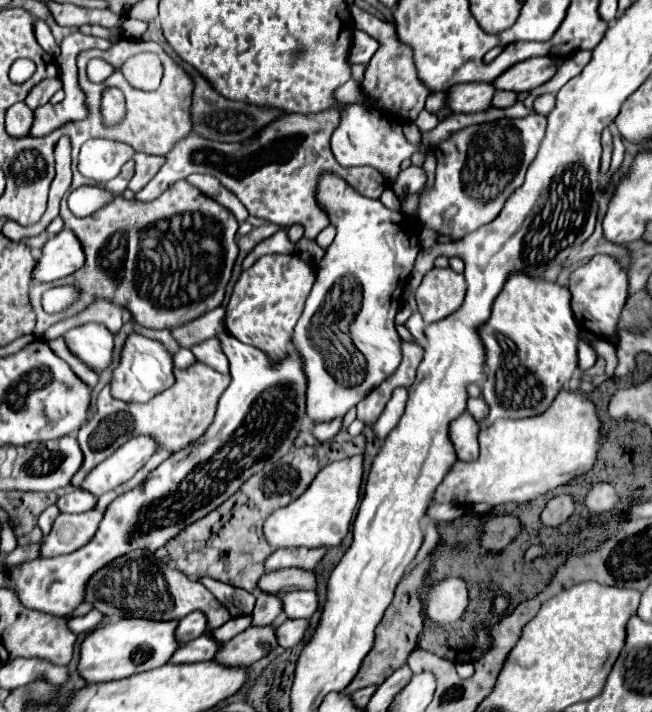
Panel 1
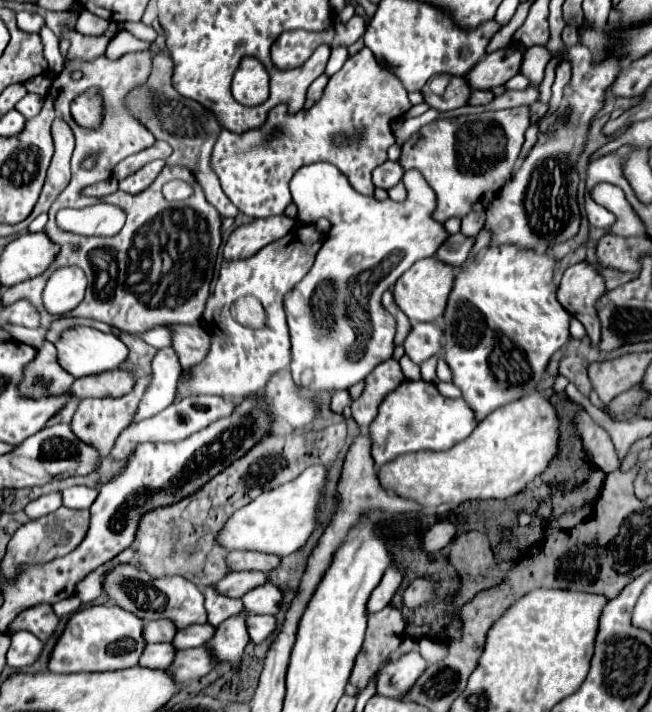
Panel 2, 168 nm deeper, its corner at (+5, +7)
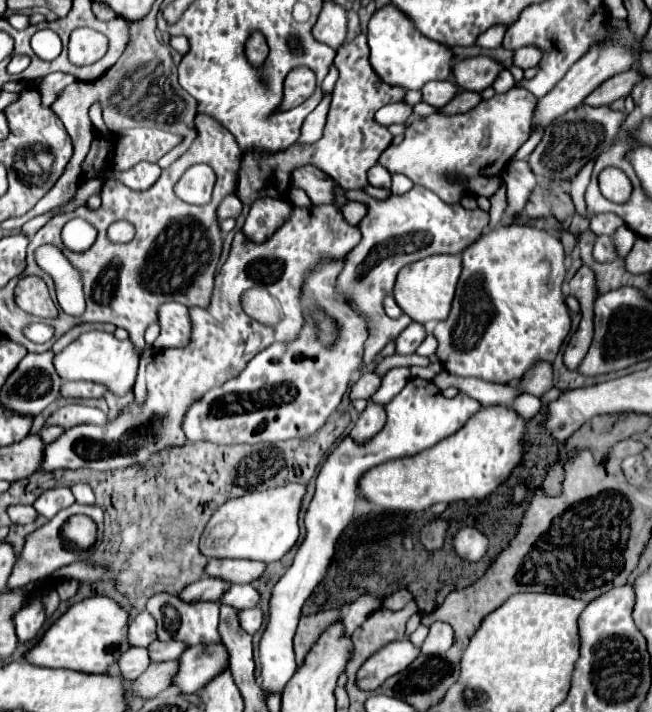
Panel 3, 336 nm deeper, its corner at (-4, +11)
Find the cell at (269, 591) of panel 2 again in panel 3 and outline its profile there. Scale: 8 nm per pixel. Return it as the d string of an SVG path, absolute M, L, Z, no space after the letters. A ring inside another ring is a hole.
M231 585L219 599L221 605L229 605L233 609L249 609L257 607L261 595L251 585Z

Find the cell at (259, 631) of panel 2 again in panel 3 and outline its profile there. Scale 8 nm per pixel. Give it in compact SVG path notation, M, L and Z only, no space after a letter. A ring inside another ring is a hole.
M255 607L255 609L243 609L237 613L239 615L239 625L243 631L247 631L249 635L253 635L261 623L263 623L263 613Z

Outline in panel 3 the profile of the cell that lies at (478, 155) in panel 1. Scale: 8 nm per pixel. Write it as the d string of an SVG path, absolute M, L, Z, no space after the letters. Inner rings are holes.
M515 85L507 93L497 93L491 99L481 101L477 107L473 107L467 113L459 113L459 115L451 115L451 117L443 117L439 113L433 113L433 115L429 115L425 119L413 121L405 129L405 139L399 145L389 145L381 153L377 163L383 165L387 171L391 169L391 173L407 175L415 185L421 185L421 187L427 187L427 189L435 191L447 203L461 201L461 197L467 193L467 189L463 185L451 183L447 179L447 173L461 173L461 175L467 175L467 177L499 175L501 169L505 169L509 165L515 151L529 139L531 111L535 109L535 101L537 101L537 97L531 91Z

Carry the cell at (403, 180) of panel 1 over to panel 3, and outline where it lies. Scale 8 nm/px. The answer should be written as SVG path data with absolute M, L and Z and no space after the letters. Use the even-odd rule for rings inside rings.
M373 165L367 171L367 181L373 187L381 187L381 189L389 189L391 187L391 173L387 169L383 169L381 165Z

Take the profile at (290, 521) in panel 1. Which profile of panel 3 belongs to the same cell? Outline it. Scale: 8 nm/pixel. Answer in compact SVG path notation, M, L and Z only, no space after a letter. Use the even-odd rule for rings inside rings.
M291 483L285 487L249 493L225 501L211 515L201 535L199 551L207 559L251 559L263 563L279 561L295 545L299 537L297 515L303 495L305 495L305 485Z

